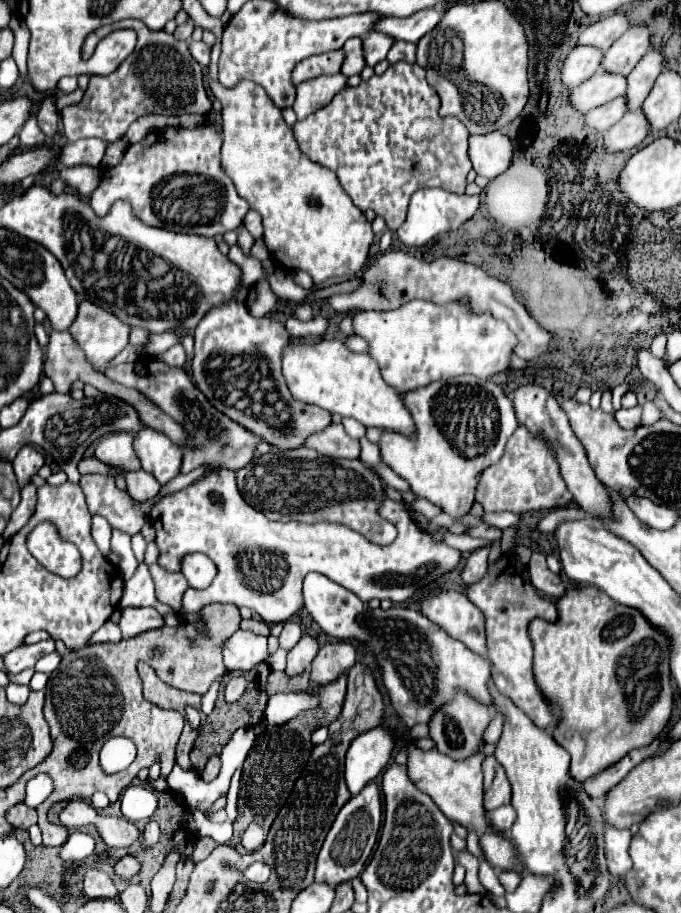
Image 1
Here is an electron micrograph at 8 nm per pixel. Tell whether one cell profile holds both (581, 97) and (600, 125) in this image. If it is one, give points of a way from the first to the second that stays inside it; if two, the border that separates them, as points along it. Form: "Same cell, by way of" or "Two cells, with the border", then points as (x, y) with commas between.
Two cells, with the border (585, 115), (594, 108), (603, 106), (625, 95)

